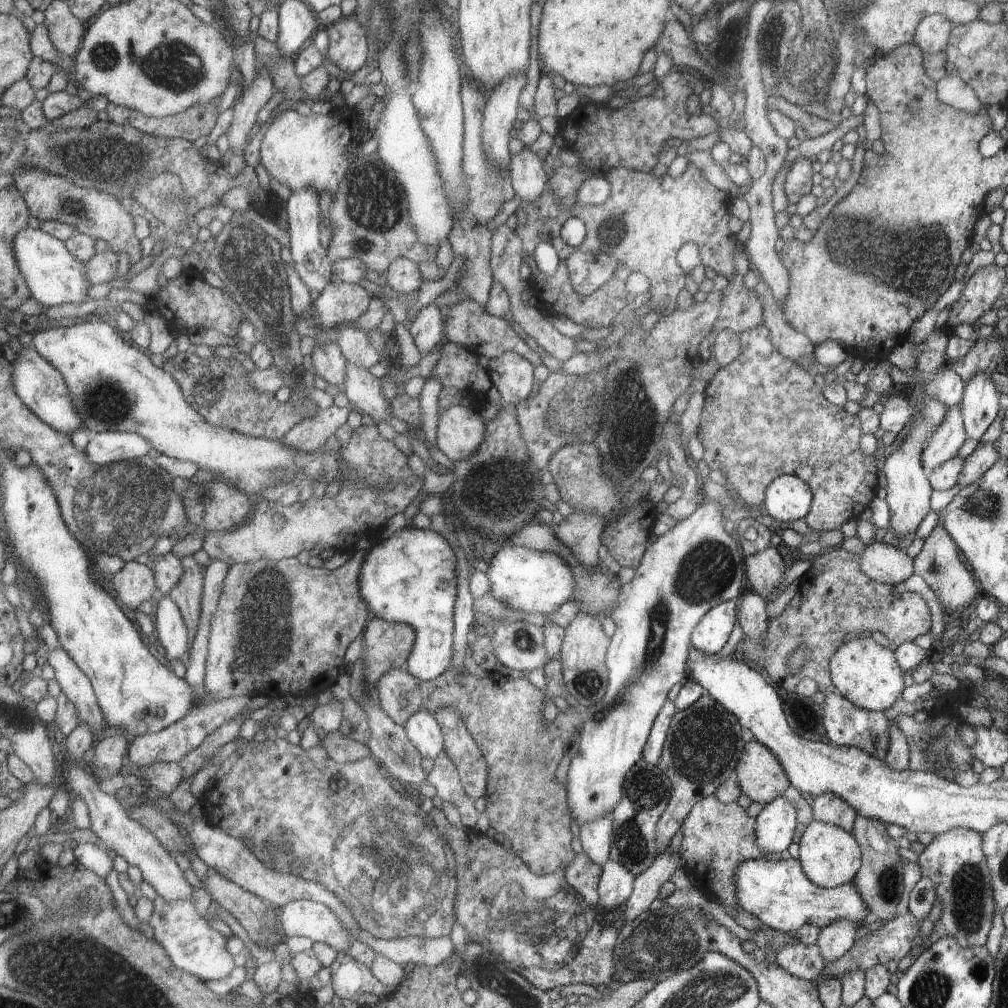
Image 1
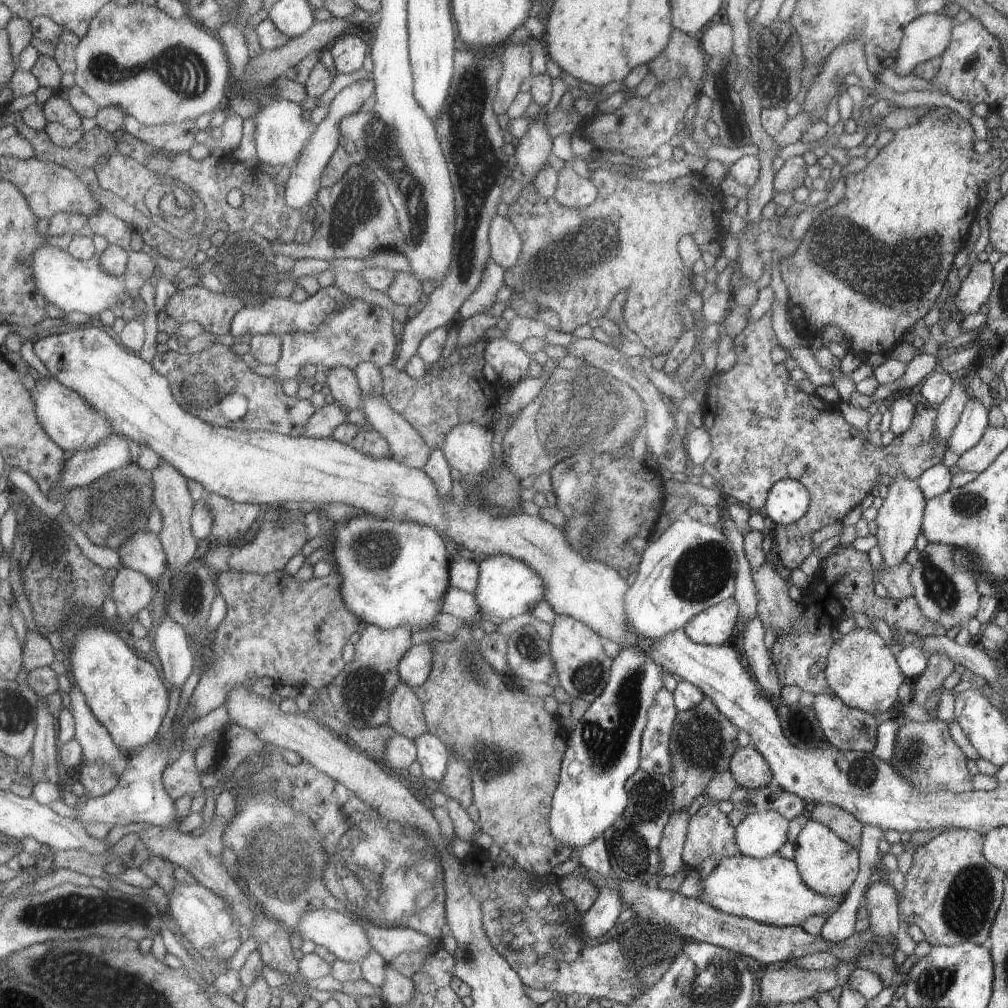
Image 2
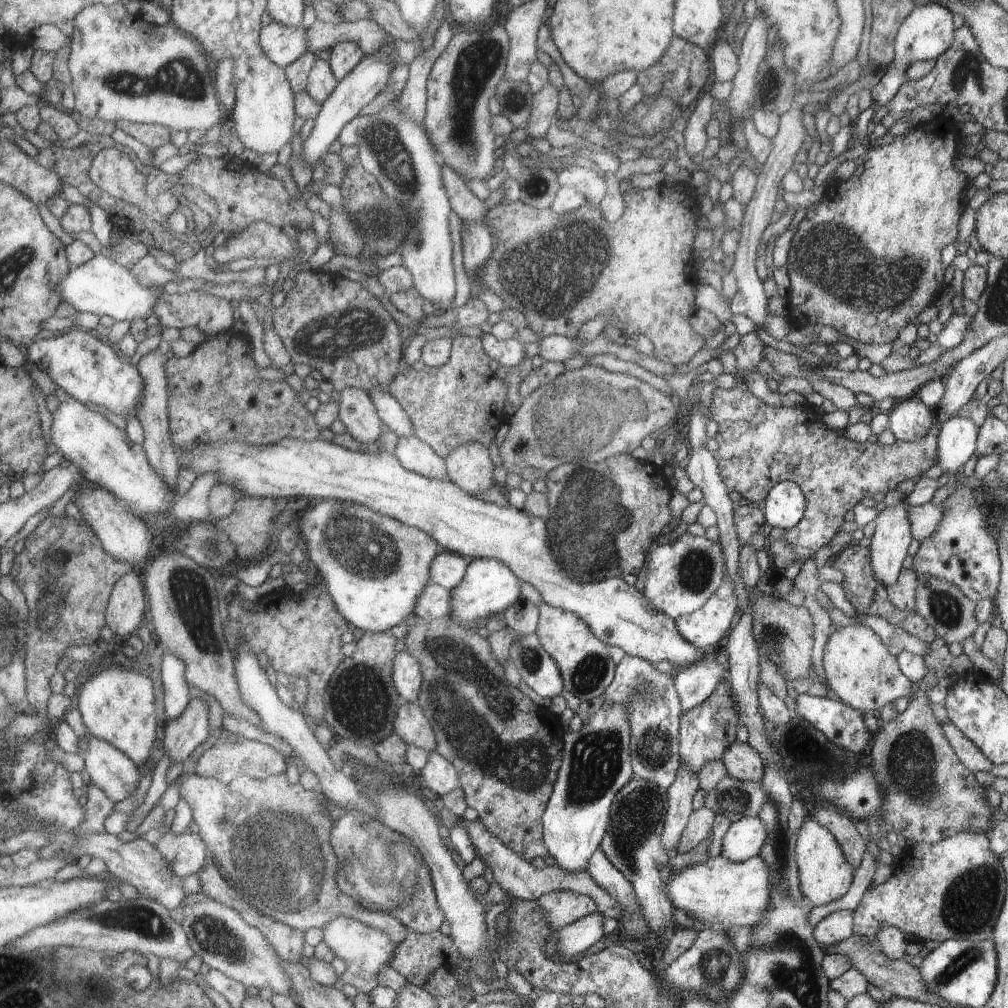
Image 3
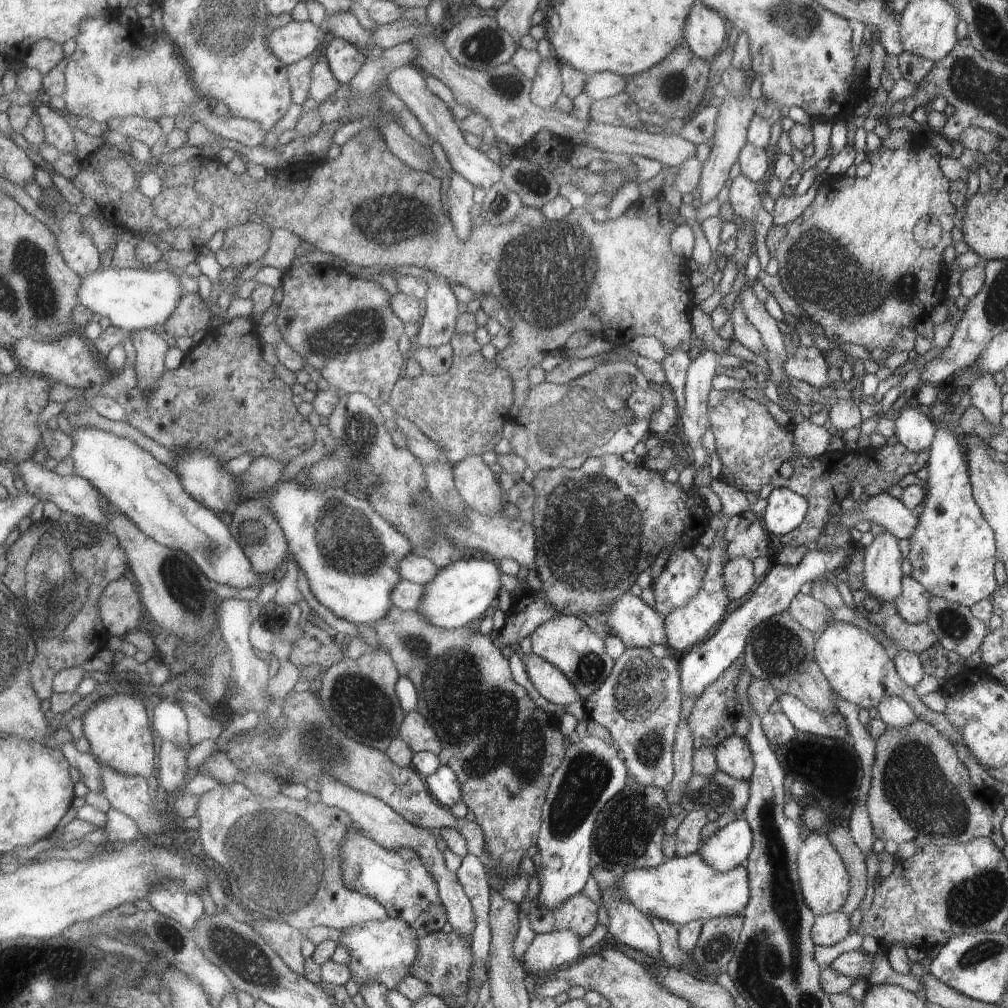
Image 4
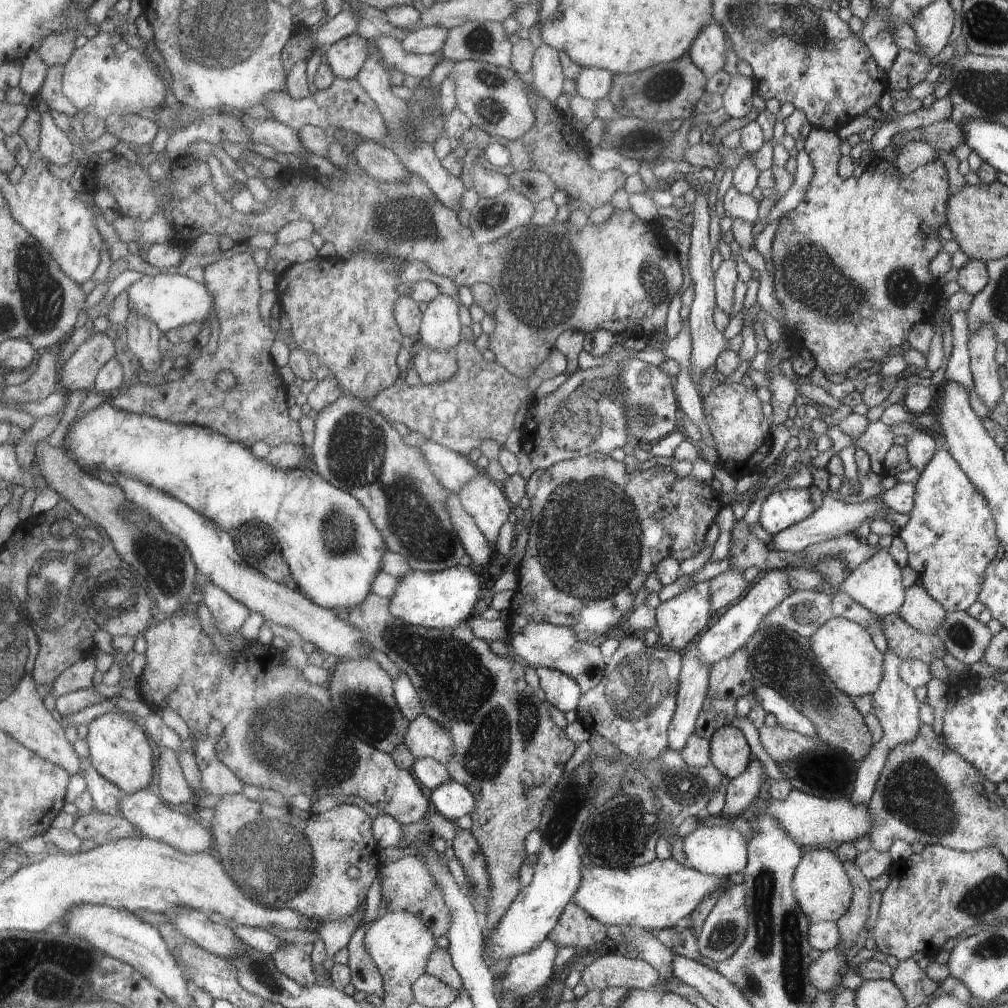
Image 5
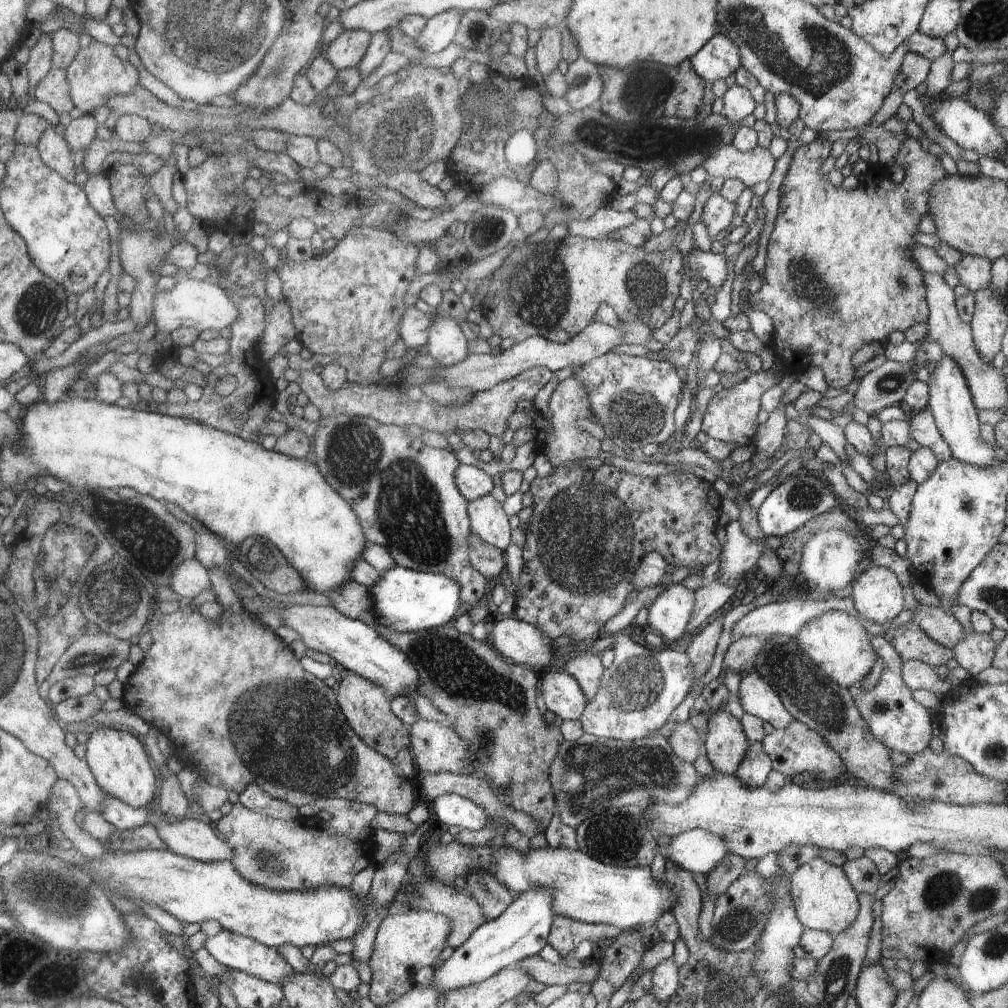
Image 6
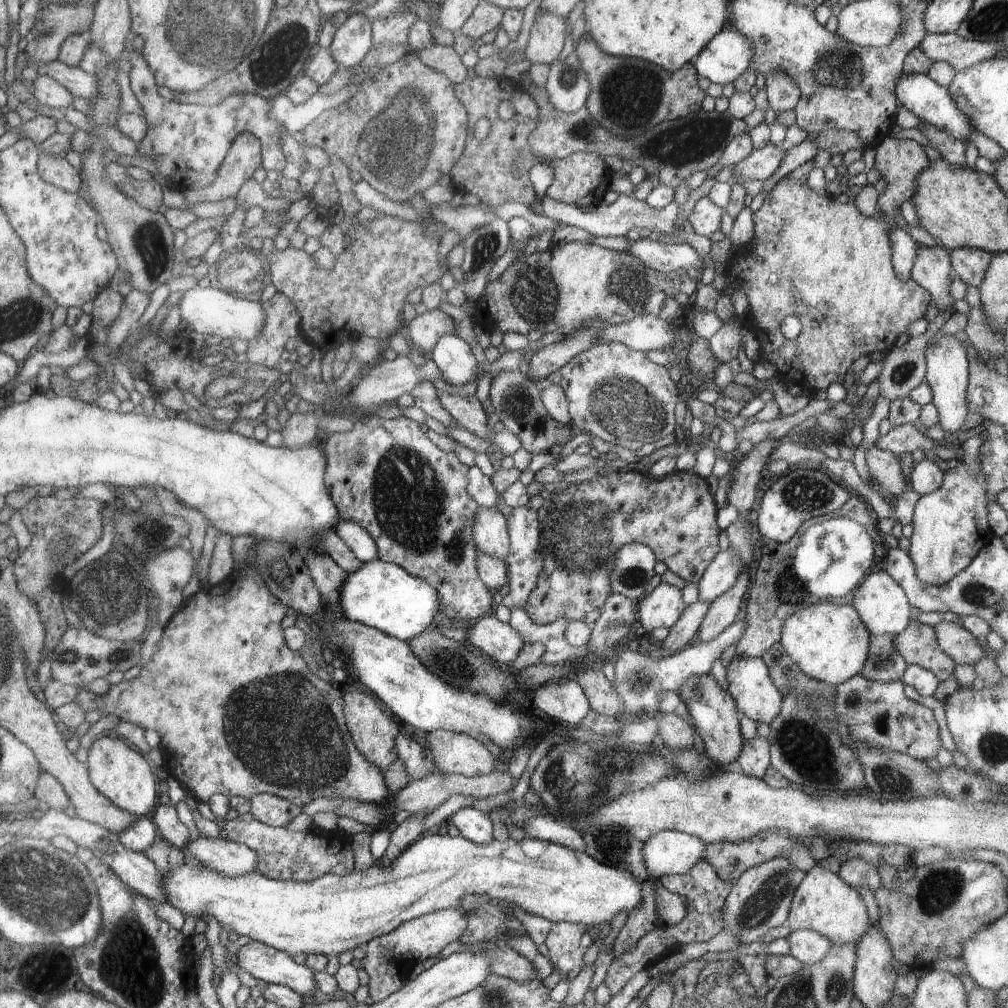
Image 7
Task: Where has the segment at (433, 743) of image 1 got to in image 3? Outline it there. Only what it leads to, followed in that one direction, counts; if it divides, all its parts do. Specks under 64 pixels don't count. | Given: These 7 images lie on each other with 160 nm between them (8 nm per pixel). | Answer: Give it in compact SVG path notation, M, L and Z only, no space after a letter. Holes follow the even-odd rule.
M435 750L430 753L426 766L418 774L422 778L422 786L441 797L461 786L457 770L452 763Z

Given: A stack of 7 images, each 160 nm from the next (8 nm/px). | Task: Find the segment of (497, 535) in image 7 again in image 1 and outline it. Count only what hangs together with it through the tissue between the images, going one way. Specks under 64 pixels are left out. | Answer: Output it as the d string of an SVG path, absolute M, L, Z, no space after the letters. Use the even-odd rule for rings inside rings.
M452 405L439 416L436 445L452 461L465 461L483 444L486 430L479 412Z

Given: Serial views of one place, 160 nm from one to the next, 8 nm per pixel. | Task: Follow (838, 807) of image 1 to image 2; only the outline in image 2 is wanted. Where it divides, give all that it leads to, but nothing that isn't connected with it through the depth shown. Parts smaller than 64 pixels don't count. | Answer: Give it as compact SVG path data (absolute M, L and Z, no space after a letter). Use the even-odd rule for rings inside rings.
M810 805L807 813L810 819L824 823L836 836L857 850L863 824L855 816L834 805Z

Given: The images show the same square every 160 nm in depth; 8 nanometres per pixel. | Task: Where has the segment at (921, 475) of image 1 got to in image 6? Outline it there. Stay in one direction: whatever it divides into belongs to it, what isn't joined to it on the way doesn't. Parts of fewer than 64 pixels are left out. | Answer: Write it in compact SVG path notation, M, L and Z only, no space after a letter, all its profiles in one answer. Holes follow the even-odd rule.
M870 565L853 580L852 595L857 614L873 623L891 623L904 609L904 587L890 569Z

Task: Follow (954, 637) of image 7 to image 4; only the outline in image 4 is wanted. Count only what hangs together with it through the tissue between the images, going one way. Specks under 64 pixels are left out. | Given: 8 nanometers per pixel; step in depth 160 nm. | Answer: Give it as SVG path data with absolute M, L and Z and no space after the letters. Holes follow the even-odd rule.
M904 576L901 581L902 594L893 601L898 615L909 624L924 623L928 620L930 608L930 594L921 586L913 576Z

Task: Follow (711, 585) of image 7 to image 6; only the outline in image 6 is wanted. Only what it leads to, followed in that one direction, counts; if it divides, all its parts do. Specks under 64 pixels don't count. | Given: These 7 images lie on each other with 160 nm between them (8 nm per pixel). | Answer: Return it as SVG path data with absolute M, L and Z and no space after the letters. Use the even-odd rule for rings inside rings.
M730 521L726 526L727 539L723 543L720 553L719 569L716 578L725 585L736 588L747 572L751 571L753 565L758 562L758 557L765 551L766 547L775 550L786 538L766 537L764 541L757 541L748 538L738 526L737 521Z

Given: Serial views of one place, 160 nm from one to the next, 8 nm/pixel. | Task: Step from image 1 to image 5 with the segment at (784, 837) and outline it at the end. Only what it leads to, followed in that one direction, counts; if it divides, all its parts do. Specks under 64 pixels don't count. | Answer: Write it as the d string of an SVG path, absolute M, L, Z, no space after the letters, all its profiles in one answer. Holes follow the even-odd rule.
M704 827L694 829L687 837L683 838L683 849L686 857L685 864L694 870L729 877L730 874L743 872L747 866L748 840L742 831L731 827Z

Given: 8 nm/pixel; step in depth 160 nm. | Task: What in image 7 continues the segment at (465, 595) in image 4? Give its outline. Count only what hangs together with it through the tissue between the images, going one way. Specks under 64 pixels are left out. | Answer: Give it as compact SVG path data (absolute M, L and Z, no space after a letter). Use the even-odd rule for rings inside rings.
M380 559L362 563L357 571L347 572L340 596L344 618L409 642L435 626L434 616L440 608L435 587L424 579L408 574L403 567Z

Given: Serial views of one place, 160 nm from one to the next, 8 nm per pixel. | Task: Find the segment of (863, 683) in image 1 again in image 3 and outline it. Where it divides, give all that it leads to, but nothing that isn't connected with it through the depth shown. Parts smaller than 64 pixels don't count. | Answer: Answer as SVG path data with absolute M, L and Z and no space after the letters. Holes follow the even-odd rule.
M864 625L837 628L824 646L823 666L828 686L839 700L862 713L873 714L884 704L902 697L910 700L916 691L916 685L902 674L897 658L888 652L882 639Z

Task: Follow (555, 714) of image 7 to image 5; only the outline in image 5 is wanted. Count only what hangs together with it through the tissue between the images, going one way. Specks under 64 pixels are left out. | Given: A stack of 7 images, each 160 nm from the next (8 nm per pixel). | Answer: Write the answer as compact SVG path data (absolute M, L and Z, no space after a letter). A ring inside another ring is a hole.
M535 667L535 669L540 679L538 692L549 705L555 706L564 714L574 712L579 708L583 692L579 683L571 675L546 667Z

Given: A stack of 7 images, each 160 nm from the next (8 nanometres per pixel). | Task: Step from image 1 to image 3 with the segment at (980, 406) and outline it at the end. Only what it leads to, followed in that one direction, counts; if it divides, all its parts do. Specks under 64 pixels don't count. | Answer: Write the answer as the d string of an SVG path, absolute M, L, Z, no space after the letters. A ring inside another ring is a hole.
M954 416L940 421L937 464L944 473L956 475L975 454L978 431L979 428L970 419Z

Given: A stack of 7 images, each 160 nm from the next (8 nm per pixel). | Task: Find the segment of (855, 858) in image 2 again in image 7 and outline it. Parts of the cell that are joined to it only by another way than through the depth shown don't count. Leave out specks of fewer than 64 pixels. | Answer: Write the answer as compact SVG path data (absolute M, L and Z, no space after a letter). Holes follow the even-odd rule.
M814 865L802 879L791 900L786 925L790 930L808 929L824 935L834 945L858 942L869 929L870 918L860 894L838 874Z

